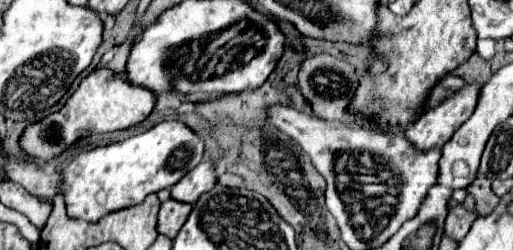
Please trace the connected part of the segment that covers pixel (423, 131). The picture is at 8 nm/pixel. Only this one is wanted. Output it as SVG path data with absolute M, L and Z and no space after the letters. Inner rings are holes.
M465 84L455 94L447 96L437 108L427 110L417 122L413 122L405 136L419 150L423 148L441 148L451 140L453 132L471 116L479 100L479 84Z

